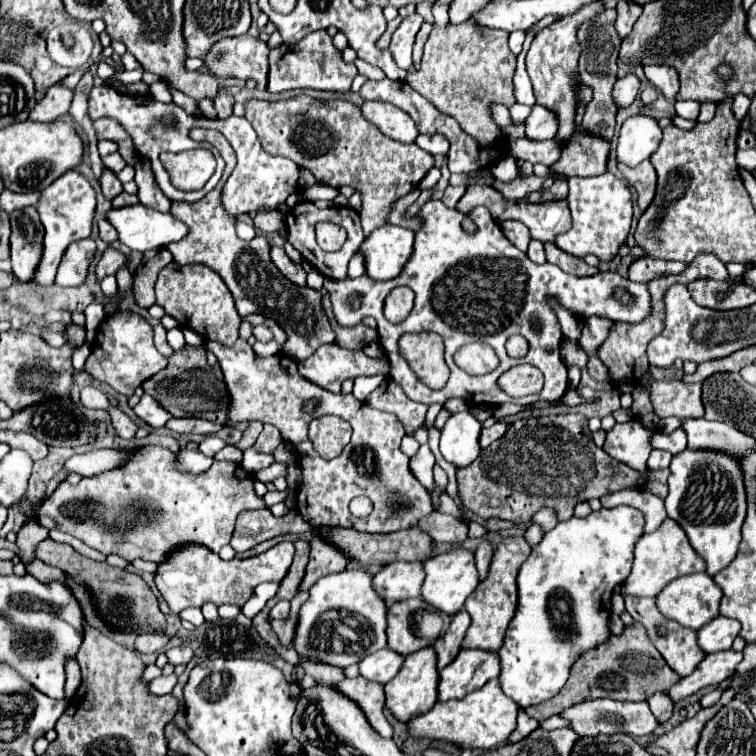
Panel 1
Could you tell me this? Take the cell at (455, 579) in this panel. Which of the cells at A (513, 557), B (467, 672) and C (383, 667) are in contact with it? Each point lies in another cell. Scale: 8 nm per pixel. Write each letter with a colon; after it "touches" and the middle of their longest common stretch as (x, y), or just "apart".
A: touches (470, 594)
B: apart
C: apart

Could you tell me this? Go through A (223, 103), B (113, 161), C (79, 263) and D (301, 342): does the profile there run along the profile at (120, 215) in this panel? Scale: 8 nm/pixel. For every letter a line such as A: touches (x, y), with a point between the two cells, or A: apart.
A: apart
B: apart
C: apart
D: touches (183, 222)

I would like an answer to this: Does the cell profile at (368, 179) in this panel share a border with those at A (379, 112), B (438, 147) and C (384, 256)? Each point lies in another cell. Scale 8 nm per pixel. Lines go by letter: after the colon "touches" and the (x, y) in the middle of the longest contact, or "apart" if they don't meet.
A: touches (382, 130)
B: touches (423, 149)
C: touches (375, 229)

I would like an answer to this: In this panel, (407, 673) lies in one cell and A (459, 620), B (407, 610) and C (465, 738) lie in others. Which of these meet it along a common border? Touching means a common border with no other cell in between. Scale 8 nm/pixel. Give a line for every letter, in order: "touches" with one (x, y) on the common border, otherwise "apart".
A: touches (436, 656)
B: touches (418, 650)
C: touches (423, 713)

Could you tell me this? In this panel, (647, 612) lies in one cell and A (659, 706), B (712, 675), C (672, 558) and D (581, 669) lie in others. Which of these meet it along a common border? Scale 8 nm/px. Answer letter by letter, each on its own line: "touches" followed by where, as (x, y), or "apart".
A: apart
B: touches (695, 667)
C: touches (639, 596)
D: touches (657, 649)

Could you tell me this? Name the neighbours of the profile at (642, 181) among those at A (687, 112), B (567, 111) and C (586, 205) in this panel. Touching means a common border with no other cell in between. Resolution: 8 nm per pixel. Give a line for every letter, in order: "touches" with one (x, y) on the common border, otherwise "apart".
A: apart
B: apart
C: touches (628, 183)

